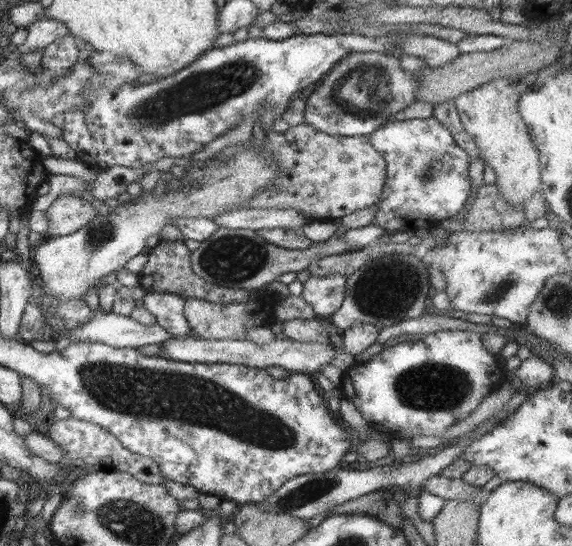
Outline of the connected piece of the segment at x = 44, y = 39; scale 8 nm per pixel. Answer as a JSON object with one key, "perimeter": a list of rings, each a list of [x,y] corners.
{"perimeter":[[[49,18],[38,20],[31,26],[28,26],[28,35],[25,43],[17,45],[17,55],[30,54],[44,49],[49,44],[57,42],[60,38],[70,34],[66,24],[58,20]]]}

